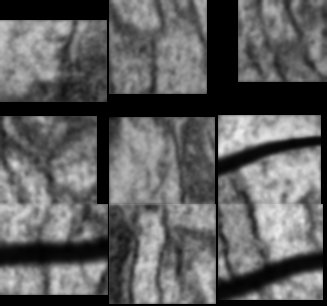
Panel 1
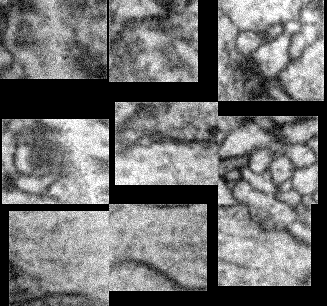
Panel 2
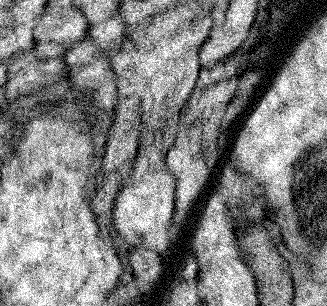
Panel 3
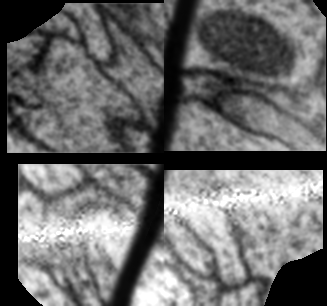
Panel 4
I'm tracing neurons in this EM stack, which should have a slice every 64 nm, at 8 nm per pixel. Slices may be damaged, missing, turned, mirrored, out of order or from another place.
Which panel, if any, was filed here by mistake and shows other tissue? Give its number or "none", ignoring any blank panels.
2

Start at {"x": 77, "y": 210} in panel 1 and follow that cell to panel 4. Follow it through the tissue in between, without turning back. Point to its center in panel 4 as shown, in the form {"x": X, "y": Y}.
{"x": 215, "y": 230}

